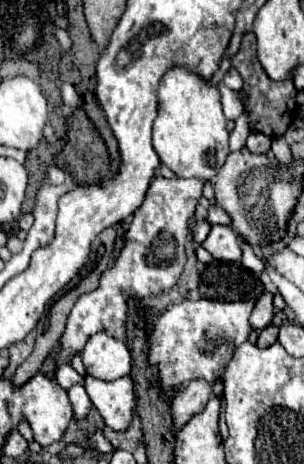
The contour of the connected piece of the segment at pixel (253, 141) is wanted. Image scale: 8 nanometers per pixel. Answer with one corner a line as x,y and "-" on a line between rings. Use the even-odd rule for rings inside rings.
251,132
247,138
247,148
257,154
267,154
267,150
271,148
271,138
261,132

